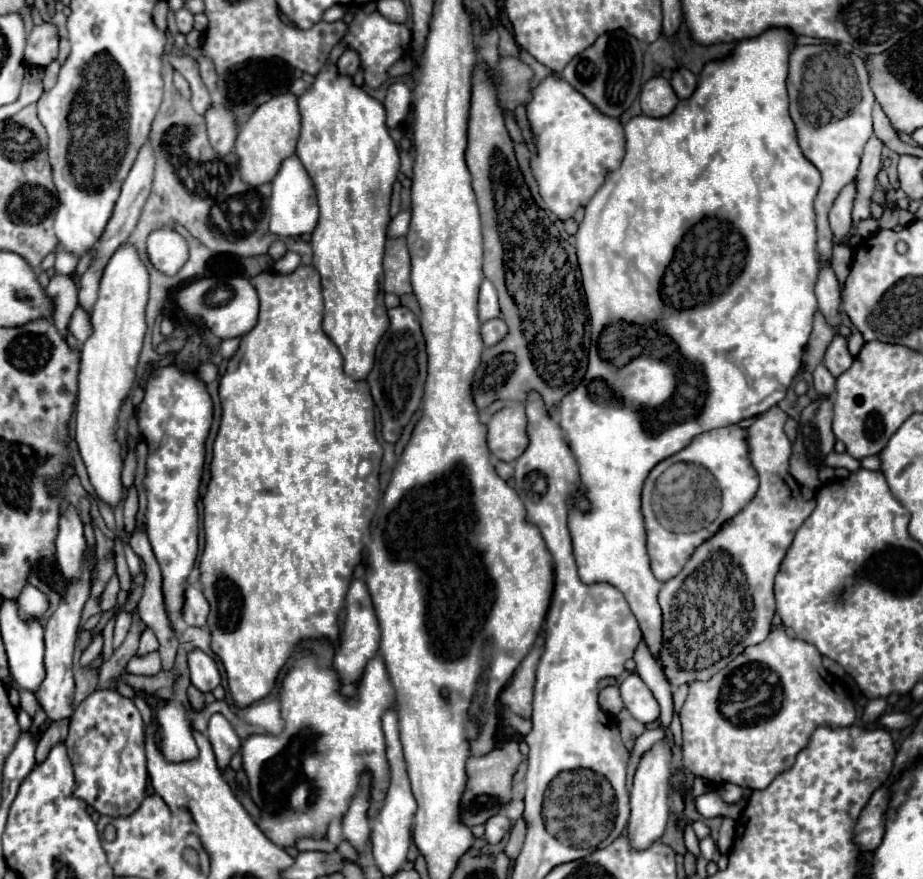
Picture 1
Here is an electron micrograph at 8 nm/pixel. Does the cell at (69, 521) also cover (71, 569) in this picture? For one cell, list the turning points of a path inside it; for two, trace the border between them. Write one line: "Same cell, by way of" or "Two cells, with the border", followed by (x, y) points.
Same cell, by way of (65, 545)

